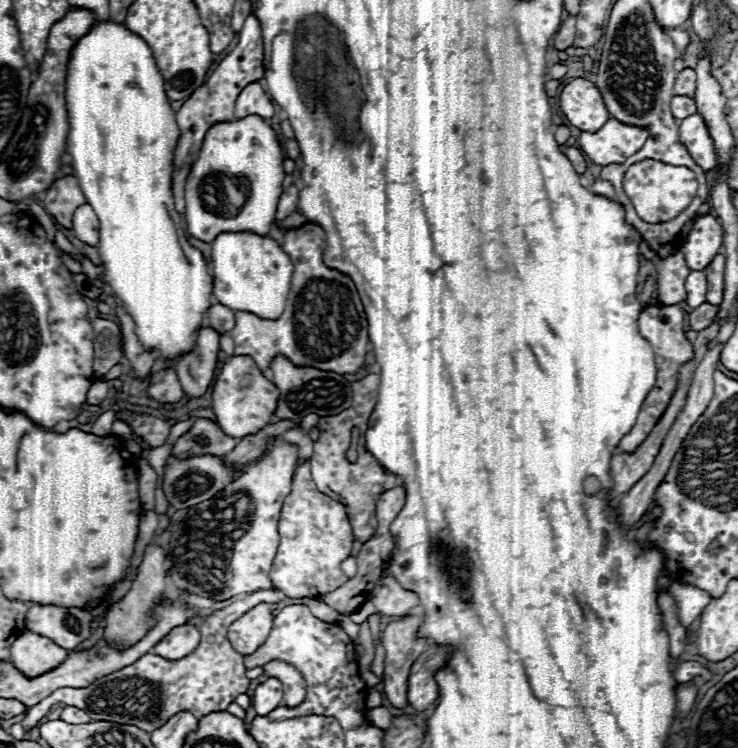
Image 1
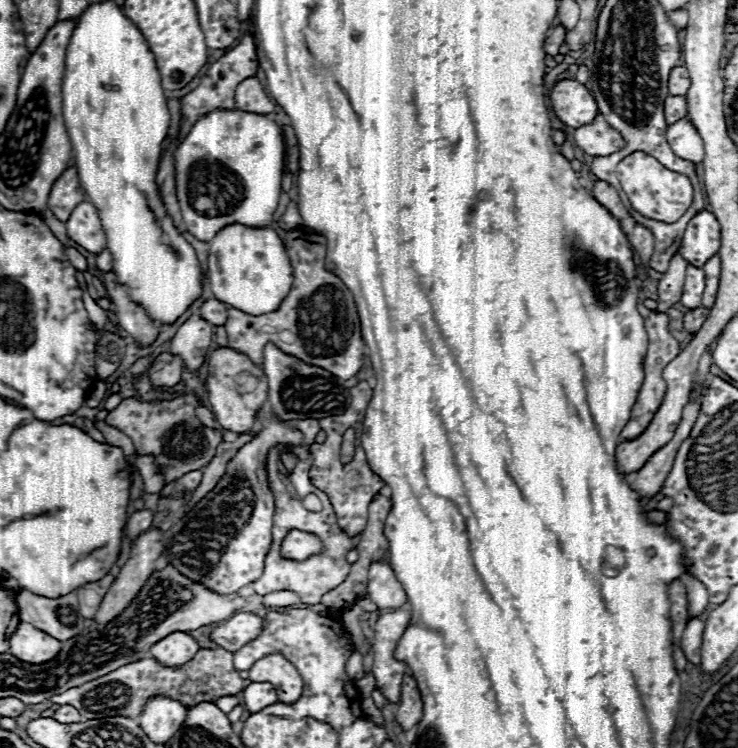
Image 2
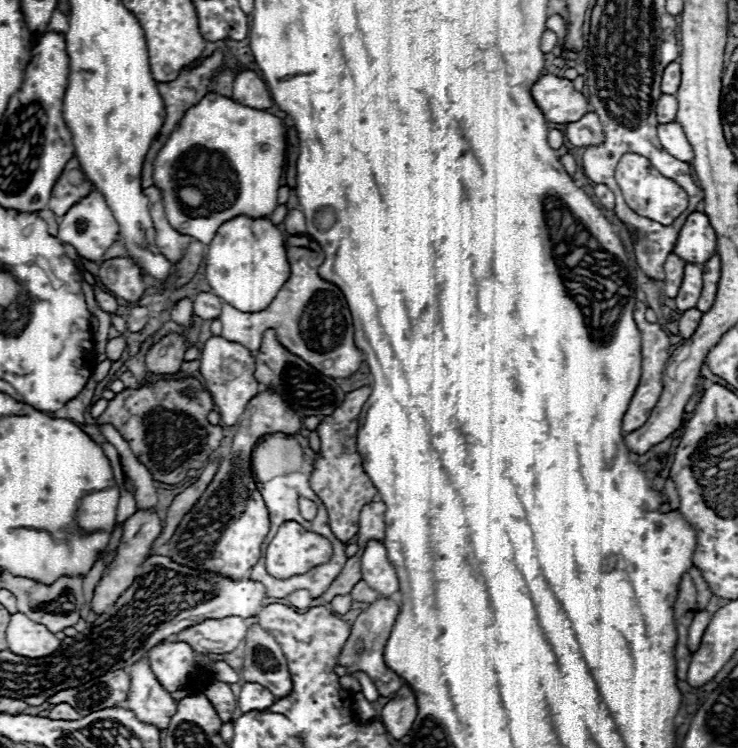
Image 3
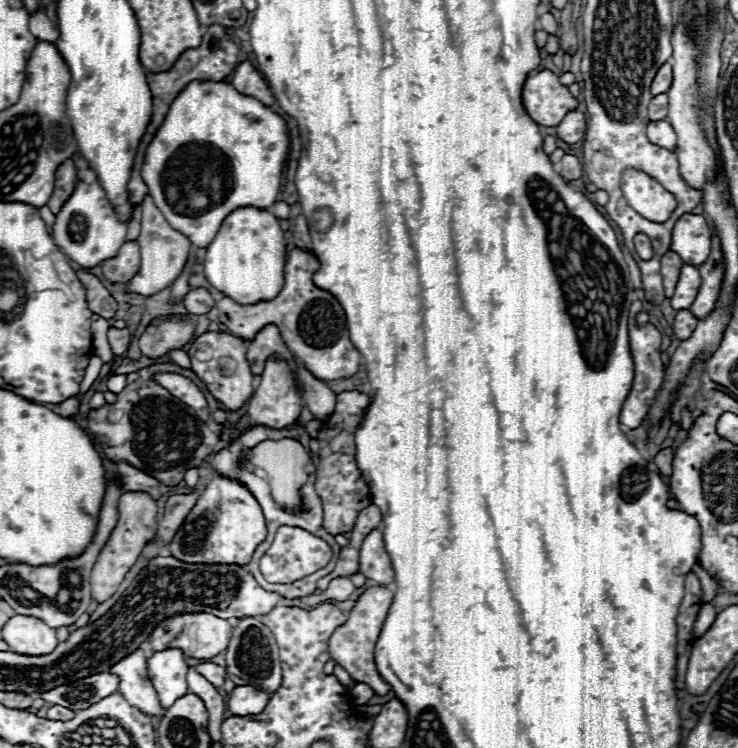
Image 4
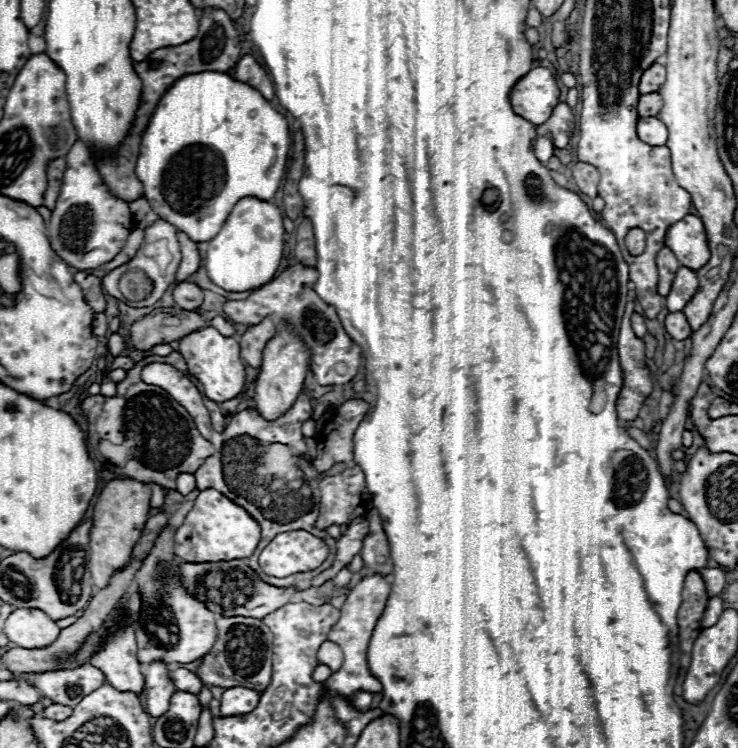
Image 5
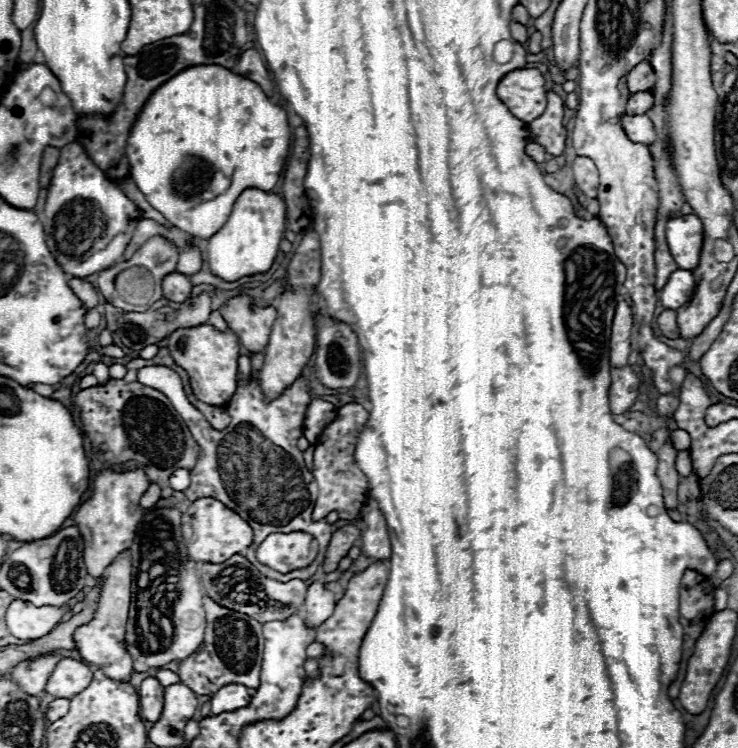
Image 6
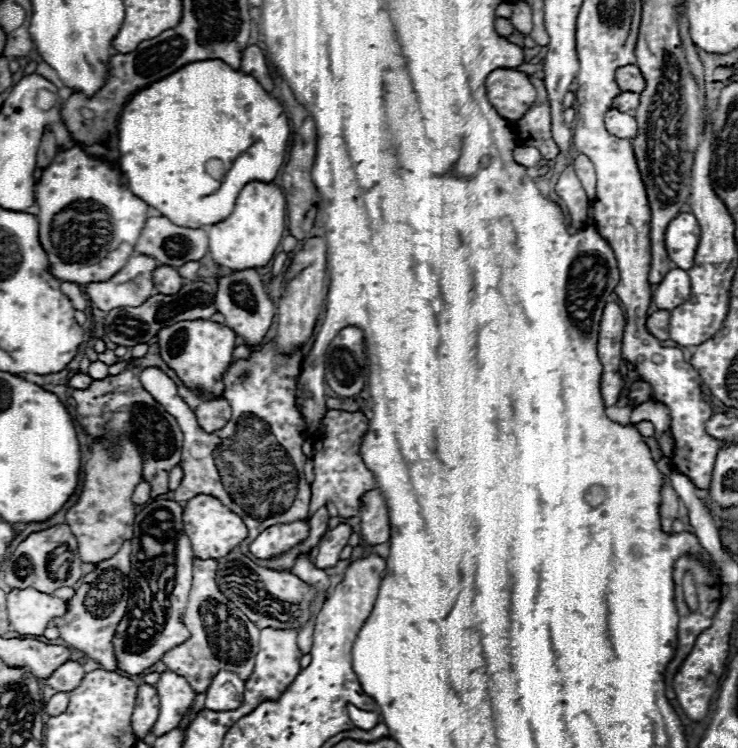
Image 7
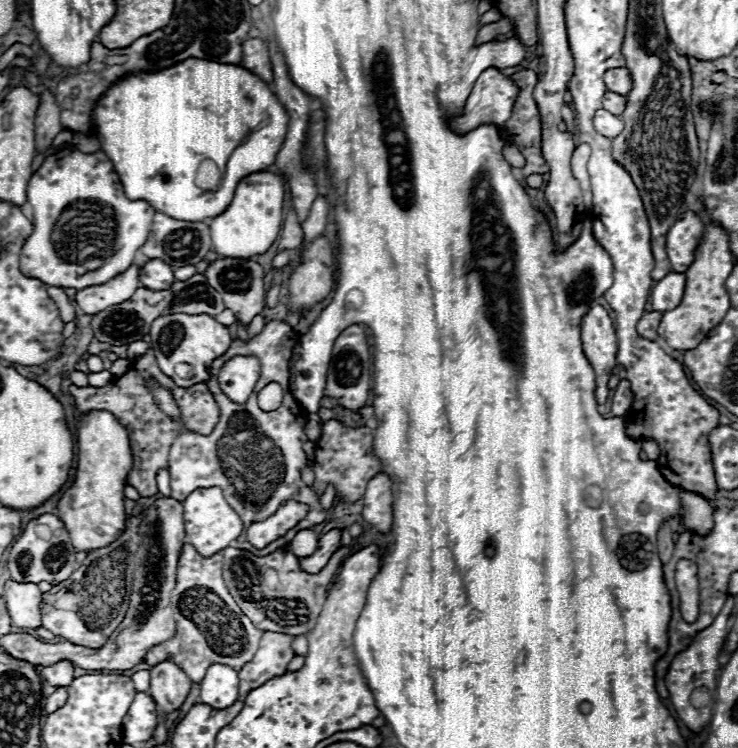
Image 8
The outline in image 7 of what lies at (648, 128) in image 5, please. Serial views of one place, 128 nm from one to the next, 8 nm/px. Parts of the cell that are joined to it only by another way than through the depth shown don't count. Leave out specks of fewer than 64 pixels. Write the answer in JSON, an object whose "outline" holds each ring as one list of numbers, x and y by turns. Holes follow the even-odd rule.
{"outline":[[614,108,604,114,604,126,612,136,618,136,618,138,632,138,638,130,638,124,630,114,618,112]]}

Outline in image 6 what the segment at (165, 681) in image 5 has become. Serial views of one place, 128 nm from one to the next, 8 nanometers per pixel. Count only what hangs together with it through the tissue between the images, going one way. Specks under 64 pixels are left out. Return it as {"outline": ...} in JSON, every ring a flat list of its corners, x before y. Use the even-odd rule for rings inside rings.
{"outline":[[146,678,140,688,138,688,138,698,140,698,140,716,148,722,156,722,162,714,162,694,164,686,154,678]]}

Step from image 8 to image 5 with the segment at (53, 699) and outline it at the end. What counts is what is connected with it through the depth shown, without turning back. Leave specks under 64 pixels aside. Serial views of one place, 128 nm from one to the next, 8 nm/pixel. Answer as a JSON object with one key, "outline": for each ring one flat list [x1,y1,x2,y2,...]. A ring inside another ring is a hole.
{"outline":[[52,704,48,708,44,708,43,717,50,718,50,720,64,720,72,714,72,708,64,706,64,704]]}

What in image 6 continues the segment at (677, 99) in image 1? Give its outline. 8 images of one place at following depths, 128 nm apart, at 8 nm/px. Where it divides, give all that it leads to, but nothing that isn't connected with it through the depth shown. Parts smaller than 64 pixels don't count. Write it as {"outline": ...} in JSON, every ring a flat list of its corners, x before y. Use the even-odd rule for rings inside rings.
{"outline":[[636,92,628,98,628,104,626,104,626,114,630,116,636,116,636,114,644,114,646,110,650,110,654,98,650,92]]}

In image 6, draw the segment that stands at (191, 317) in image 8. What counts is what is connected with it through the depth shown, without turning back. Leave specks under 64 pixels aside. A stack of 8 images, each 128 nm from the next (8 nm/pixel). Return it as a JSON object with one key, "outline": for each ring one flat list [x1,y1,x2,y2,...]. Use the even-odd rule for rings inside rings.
{"outline":[[200,324,196,328,176,328,168,338,168,350,174,362,186,370,190,378,192,394,206,404,224,406,236,390,240,340,234,332,220,332,210,324]]}

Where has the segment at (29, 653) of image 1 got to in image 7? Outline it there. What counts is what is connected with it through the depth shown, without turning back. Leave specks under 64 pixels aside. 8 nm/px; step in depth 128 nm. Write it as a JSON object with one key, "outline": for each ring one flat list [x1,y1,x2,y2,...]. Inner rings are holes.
{"outline":[[34,588,12,590,6,596,8,604,8,620,18,634,42,636,48,622,54,616,66,612,66,602,54,598,50,594,36,592]]}

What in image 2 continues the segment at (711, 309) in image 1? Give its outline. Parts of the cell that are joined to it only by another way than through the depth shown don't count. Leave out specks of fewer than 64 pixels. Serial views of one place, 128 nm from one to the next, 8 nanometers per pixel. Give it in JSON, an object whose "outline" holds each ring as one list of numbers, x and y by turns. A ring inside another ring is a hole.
{"outline":[[694,308,694,310,688,310,686,316,684,316,684,330,688,330,690,334,696,334,700,330,700,326,704,324,706,316,708,316,708,308]]}

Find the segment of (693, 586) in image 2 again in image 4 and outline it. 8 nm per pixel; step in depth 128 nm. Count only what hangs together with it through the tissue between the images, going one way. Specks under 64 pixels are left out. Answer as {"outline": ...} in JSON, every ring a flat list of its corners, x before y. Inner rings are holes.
{"outline":[[694,566,692,568,692,572,700,578,700,584,702,584,702,596,704,596,704,602,710,602,716,594,718,594,718,590,720,590,720,584,702,568,702,566]]}

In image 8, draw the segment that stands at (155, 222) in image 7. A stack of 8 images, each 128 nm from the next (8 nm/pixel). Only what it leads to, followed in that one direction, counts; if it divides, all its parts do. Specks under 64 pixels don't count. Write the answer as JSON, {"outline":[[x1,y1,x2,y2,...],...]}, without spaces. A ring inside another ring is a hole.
{"outline":[[162,212,154,214,152,228,150,228,150,238,148,242,140,248,142,254,148,258,160,258,172,268,188,266,200,262,210,250,212,250,212,238,210,238,210,226,206,222,184,222,184,220,174,220]]}

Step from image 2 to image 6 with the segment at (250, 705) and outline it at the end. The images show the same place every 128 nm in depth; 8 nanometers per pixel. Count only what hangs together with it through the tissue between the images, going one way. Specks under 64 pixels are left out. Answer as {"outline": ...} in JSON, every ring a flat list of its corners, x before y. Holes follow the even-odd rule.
{"outline":[[226,684,218,692,214,692,210,698,210,706,214,714,244,708,248,702,250,702,250,690,242,684]]}

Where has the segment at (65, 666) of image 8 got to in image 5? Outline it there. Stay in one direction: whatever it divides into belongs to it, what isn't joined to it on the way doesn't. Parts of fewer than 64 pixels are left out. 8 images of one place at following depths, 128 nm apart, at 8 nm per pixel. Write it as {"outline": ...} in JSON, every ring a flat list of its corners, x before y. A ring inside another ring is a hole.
{"outline":[[82,664,80,668,62,668,42,674,22,674,18,678,32,680,42,696,64,704,76,706,86,694,104,684,104,674,92,664]]}

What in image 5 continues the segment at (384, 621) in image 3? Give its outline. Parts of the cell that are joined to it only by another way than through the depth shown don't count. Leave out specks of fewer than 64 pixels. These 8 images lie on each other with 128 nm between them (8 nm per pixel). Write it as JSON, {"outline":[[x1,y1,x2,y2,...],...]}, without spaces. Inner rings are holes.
{"outline":[[372,574,362,578,348,594,344,606,340,608,340,618,338,622,332,626,332,630,328,632,328,640,338,644,344,652,344,662,340,666,338,672,332,672,332,676,324,682,326,686,326,694,328,696,344,696,350,698,354,692,362,690,362,692,380,692,382,684,370,674,368,670,368,662,366,662,366,650,368,650,368,642,372,636,372,630,376,626,376,620,380,618,386,600,390,594,390,582,386,576,380,574]]}

